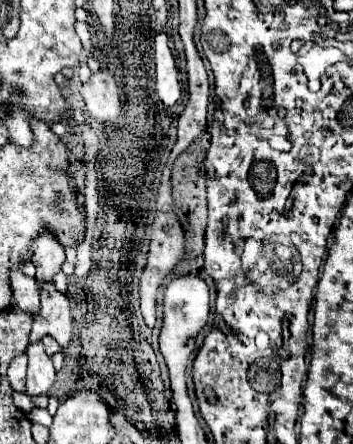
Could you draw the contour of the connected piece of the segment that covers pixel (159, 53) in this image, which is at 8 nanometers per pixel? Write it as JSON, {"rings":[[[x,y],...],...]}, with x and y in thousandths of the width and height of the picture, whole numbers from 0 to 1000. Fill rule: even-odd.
{"rings":[[[465,68],[436,86],[436,158],[448,221],[470,241],[487,241],[516,221],[516,194],[504,185],[499,140],[476,108],[476,77]]]}

